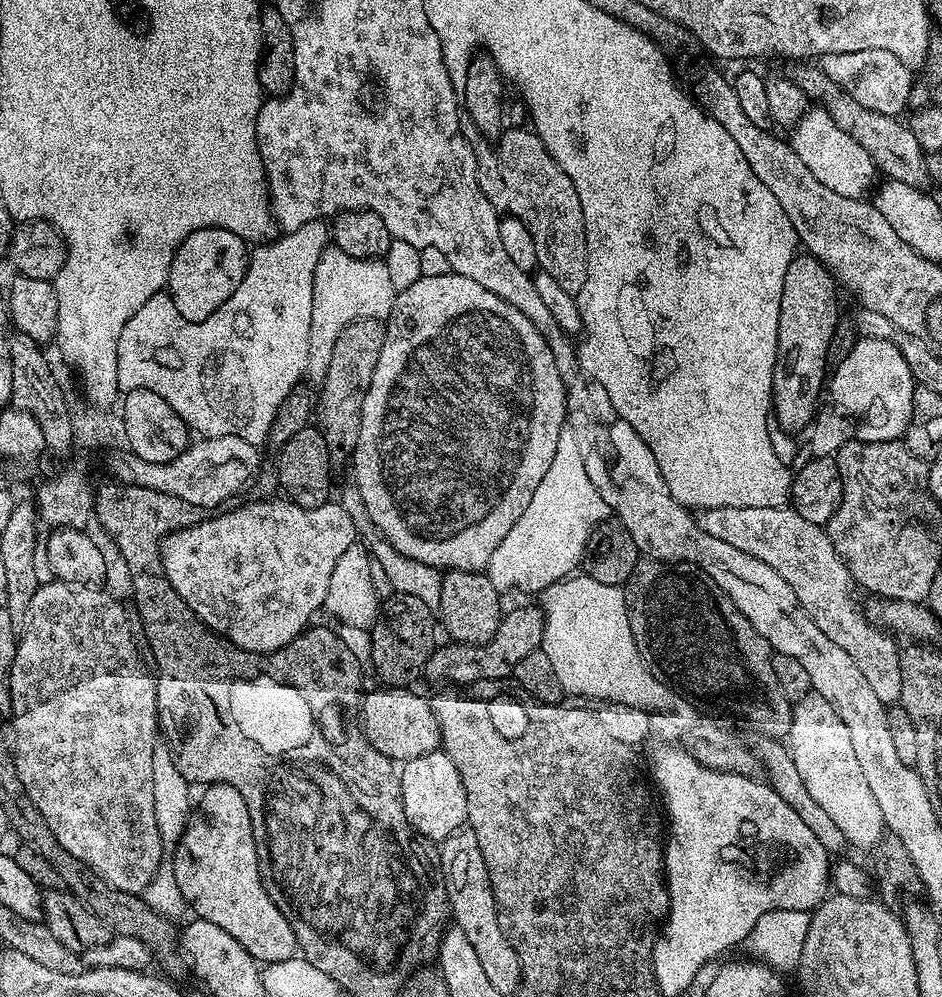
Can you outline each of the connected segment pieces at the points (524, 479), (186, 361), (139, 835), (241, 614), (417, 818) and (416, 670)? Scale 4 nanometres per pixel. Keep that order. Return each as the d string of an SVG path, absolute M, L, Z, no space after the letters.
M449 274L447 276L421 276L414 286L398 293L391 314L388 315L384 330L384 345L382 354L378 354L378 366L374 366L374 378L370 378L370 390L366 390L366 402L362 402L362 430L358 434L358 446L352 451L350 469L352 468L351 479L362 490L362 502L366 502L366 514L370 514L370 522L384 535L386 542L398 550L398 554L406 554L406 558L414 558L414 562L422 562L431 568L441 570L466 570L467 572L484 572L487 569L490 558L494 558L494 550L498 550L498 542L510 534L510 526L522 518L526 506L530 506L530 498L534 498L542 478L546 474L546 469L550 466L550 461L554 459L554 449L558 446L558 434L566 426L566 389L564 379L560 377L558 366L554 362L554 354L550 346L544 341L544 335L537 330L534 322L522 314L522 310L514 310L510 302L502 302L498 294L490 294L486 286L478 286L478 282L473 282L471 278Z
M315 220L306 222L306 226L298 226L298 230L284 232L255 245L238 290L205 320L190 322L182 318L167 291L154 294L150 302L146 302L146 306L122 326L122 338L118 338L118 386L121 393L154 390L158 398L170 402L172 409L197 437L237 435L246 442L263 445L269 439L272 423L283 400L305 379L308 371L312 286L316 281L318 258L329 244L329 225Z
M53 579L50 584L40 585L40 589L30 598L28 620L16 641L14 666L10 670L10 702L12 711L11 735L14 737L14 755L18 766L18 778L30 794L30 802L38 806L38 814L50 826L50 834L58 838L62 850L74 854L78 862L86 862L110 886L123 892L143 893L144 888L161 871L160 859L166 852L166 846L158 834L158 818L154 814L154 750L158 743L158 713L156 711L156 683L153 675L144 669L140 661L140 652L136 649L136 640L132 637L132 624L128 621L128 612L100 586L73 586Z
M287 498L279 499L252 500L249 504L242 505L241 508L232 508L229 512L222 513L221 516L214 516L218 514L209 515L198 523L191 524L189 528L179 528L178 531L171 532L169 536L163 537L160 542L162 575L168 579L170 586L174 586L174 590L182 598L182 602L186 602L186 606L190 606L190 610L194 610L196 617L207 628L211 628L216 635L223 636L230 643L236 644L244 652L262 652L265 654L276 652L278 649L286 647L295 636L300 635L305 628L309 627L313 623L312 615L325 607L327 586L335 569L335 563L358 540L357 521L352 520L350 514L346 514L346 510L342 510L342 506L338 502L329 502L317 508L307 509L292 503Z
M442 750L405 761L400 770L403 812L409 827L435 842L442 842L467 823L466 792L458 768Z
M393 595L383 605L376 623L370 629L372 633L371 667L376 668L377 674L380 675L379 683L390 688L407 688L415 685L415 680L421 679L424 665L428 663L437 647L436 628L438 632L438 624L434 619L434 609L426 606L426 602L418 602L418 598L410 598L409 596Z

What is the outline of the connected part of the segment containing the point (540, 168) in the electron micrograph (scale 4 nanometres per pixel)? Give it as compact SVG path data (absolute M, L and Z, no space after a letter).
M527 127L505 128L498 138L498 155L502 178L506 181L507 211L530 230L539 271L550 274L562 290L580 292L588 277L588 243L582 202L578 202L574 182L566 178L566 170L554 162L550 150Z

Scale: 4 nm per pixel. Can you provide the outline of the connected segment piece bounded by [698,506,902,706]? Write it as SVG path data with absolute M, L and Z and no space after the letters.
M714 506L699 513L698 523L706 534L714 534L714 538L722 538L722 542L730 542L730 546L754 554L754 558L762 558L766 566L774 566L774 570L790 582L802 610L810 614L814 626L858 662L858 670L862 670L866 682L870 682L880 701L885 706L899 701L902 690L901 649L896 648L897 641L873 622L867 611L862 610L862 604L856 601L858 585L821 525L806 522L806 518L791 506Z

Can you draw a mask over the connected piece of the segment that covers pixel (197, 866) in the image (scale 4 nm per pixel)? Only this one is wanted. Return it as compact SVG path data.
M210 784L201 792L204 793L197 804L195 801L184 833L174 846L176 857L170 864L170 871L178 882L178 890L184 896L187 907L191 911L193 908L196 911L193 913L199 919L214 922L214 926L222 926L222 930L226 930L230 938L238 938L238 942L242 942L242 946L258 962L270 965L293 959L298 952L296 935L290 922L286 922L282 910L274 906L270 894L266 894L266 886L260 877L260 863L250 822L250 810L242 794L238 794L238 790L234 790L234 786L229 784Z

